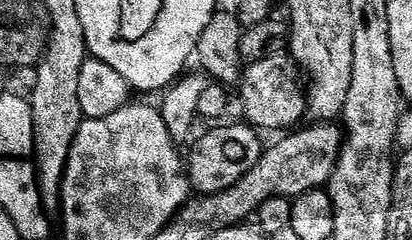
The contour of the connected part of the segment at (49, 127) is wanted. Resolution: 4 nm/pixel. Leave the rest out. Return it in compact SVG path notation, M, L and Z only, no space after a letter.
M69 18L68 27L57 25L53 29L48 49L38 66L40 75L36 78L36 91L30 94L36 124L34 162L38 167L43 193L49 199L61 197L72 145L76 140L76 133L80 131L80 123L85 121L84 113L80 110L78 92L80 69L86 61L84 29L79 18Z

